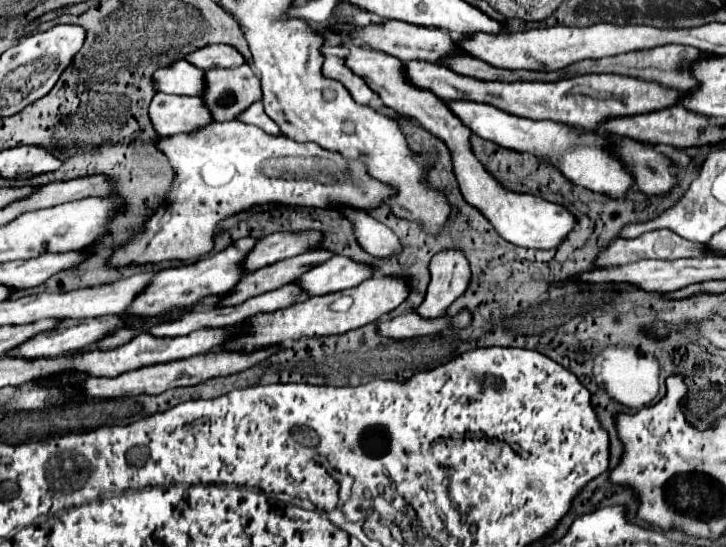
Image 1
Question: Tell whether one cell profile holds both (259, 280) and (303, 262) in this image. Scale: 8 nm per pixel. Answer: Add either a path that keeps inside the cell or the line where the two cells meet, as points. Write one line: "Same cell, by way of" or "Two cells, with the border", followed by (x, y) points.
Same cell, by way of (280, 273)

